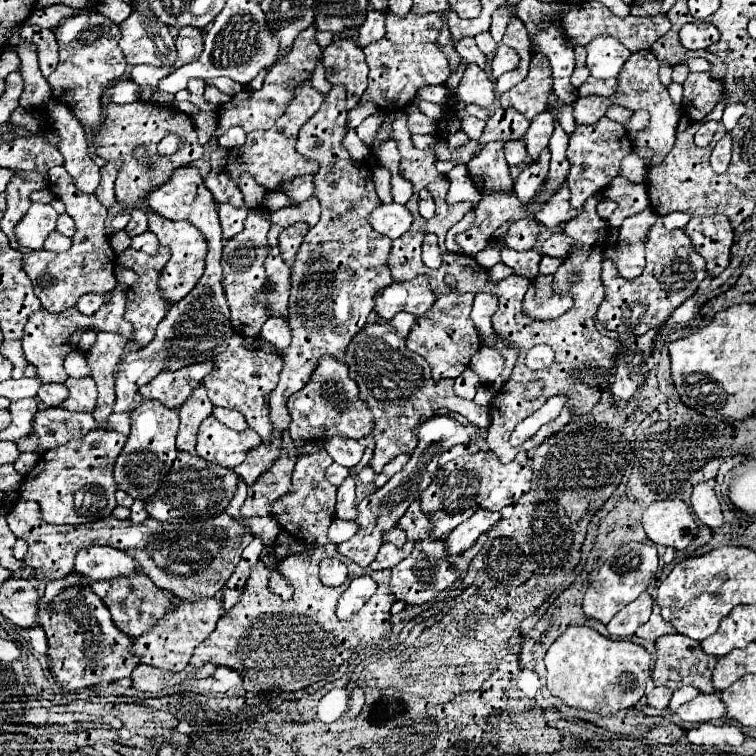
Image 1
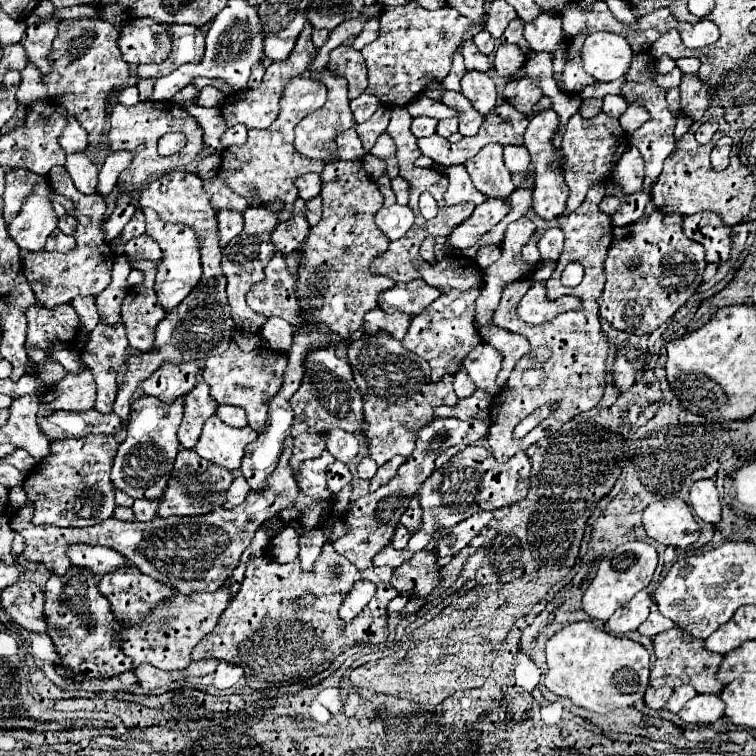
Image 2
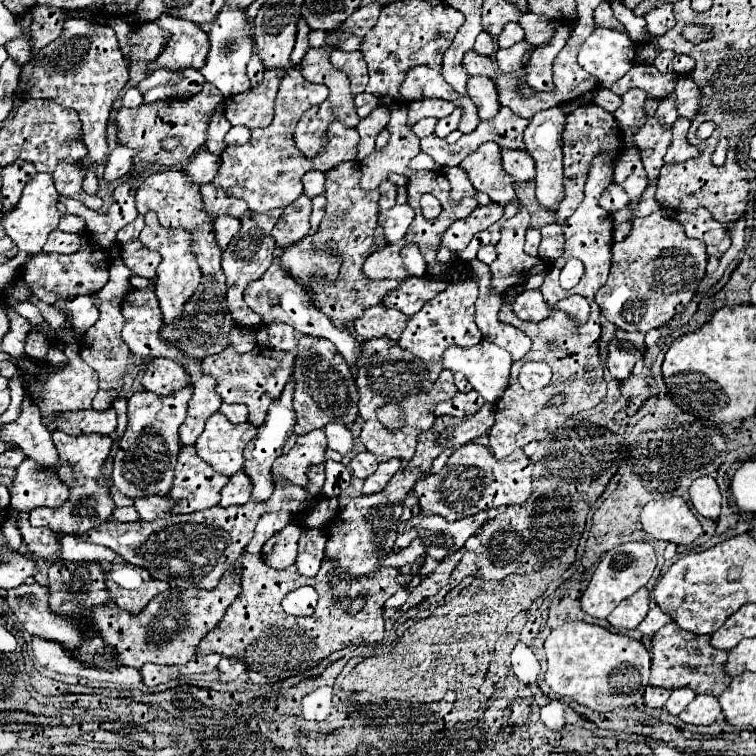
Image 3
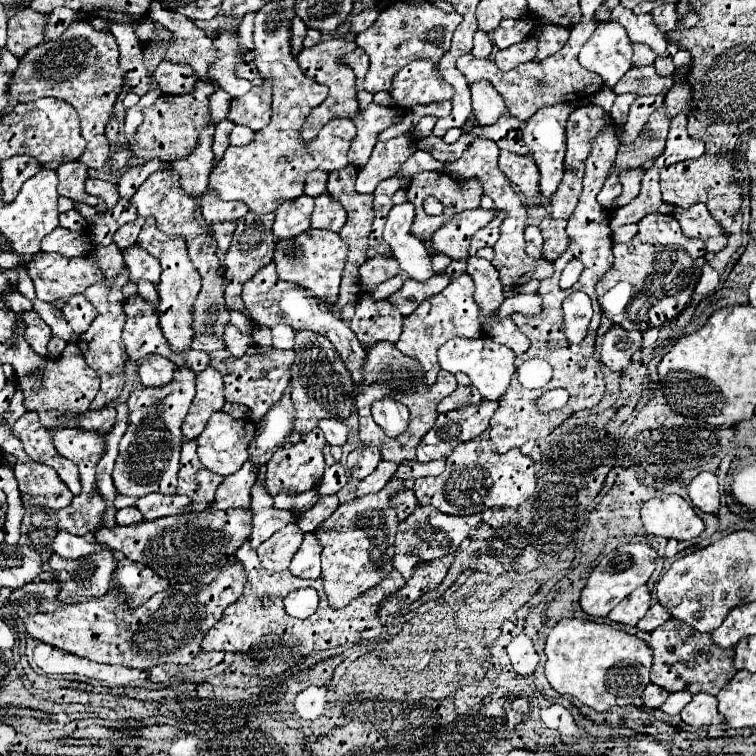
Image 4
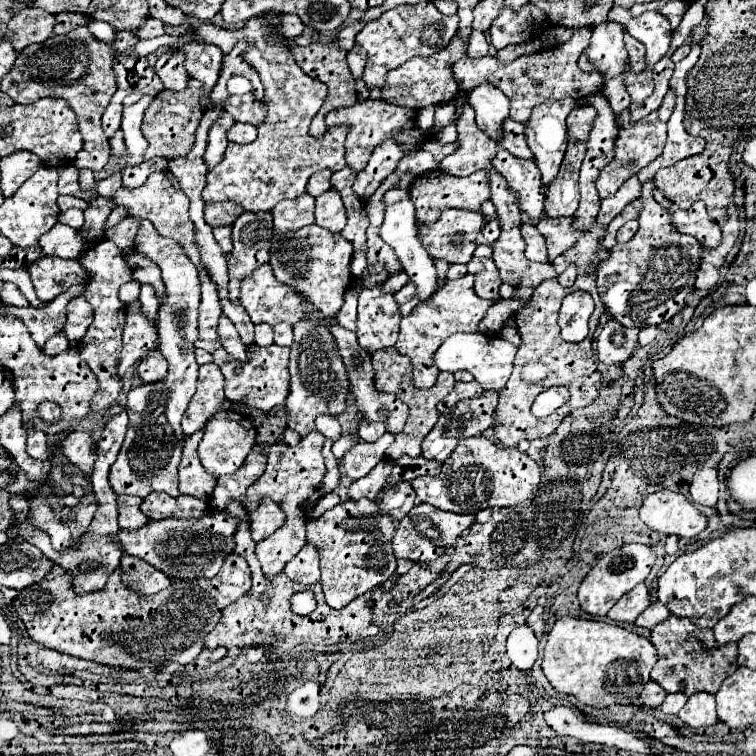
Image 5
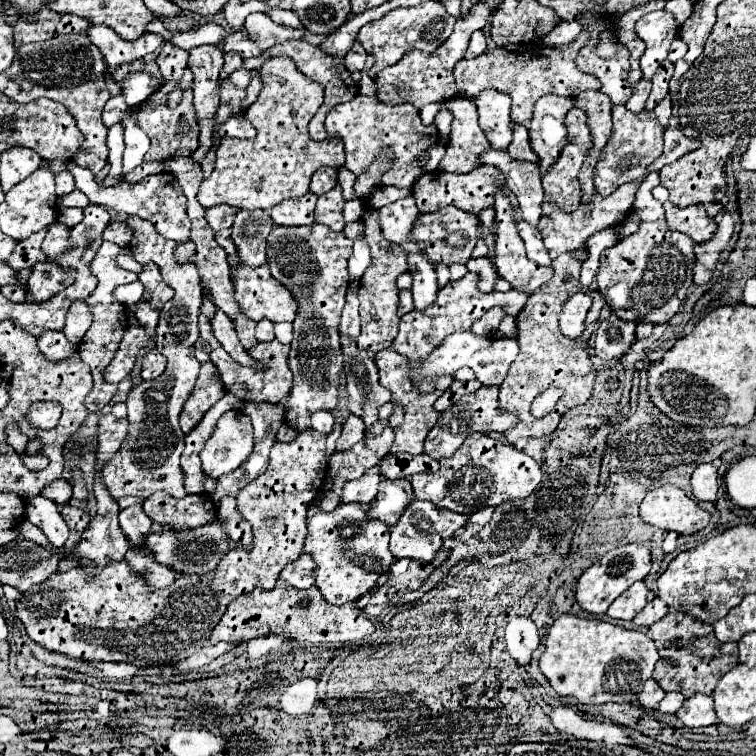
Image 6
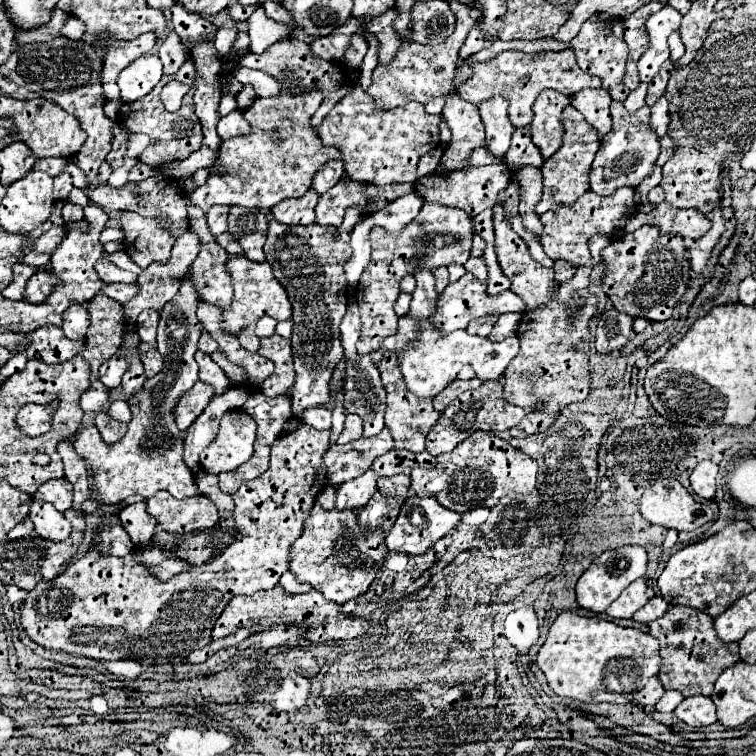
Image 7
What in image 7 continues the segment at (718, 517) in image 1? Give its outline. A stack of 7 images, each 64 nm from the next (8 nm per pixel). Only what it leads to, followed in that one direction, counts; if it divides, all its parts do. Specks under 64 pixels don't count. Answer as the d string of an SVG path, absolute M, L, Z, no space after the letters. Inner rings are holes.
M712 458L698 462L694 472L690 474L692 490L704 500L712 500L716 492L716 474L718 474L718 464Z

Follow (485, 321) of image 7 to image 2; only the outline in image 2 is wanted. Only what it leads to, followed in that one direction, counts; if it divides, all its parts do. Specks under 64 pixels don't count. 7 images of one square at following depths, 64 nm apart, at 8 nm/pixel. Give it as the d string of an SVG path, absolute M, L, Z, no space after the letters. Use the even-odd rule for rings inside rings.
M544 282L534 284L526 296L518 302L518 316L528 324L542 324L552 320L556 314L566 310L576 310L580 300L576 296L562 296L558 300L548 300Z

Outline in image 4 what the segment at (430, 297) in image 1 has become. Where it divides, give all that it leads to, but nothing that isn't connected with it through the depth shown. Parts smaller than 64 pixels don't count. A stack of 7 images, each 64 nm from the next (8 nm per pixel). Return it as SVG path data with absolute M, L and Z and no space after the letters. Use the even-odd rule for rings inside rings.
M436 274L428 284L416 284L416 280L406 280L404 286L394 292L388 300L402 312L402 316L410 316L426 298L442 292L442 288L450 282L446 274Z

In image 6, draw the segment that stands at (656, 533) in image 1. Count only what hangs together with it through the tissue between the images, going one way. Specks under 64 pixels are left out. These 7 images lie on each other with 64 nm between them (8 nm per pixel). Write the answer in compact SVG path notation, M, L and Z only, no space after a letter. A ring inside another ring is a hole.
M674 484L646 492L640 504L640 516L656 528L674 530L678 534L694 534L710 522L710 512Z

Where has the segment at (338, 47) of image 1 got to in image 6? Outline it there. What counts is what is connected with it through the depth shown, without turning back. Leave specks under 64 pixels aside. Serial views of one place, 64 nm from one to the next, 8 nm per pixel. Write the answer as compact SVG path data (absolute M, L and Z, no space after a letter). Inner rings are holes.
M356 42L356 44L350 48L350 52L344 56L346 68L348 68L350 72L354 72L354 70L362 70L364 60L366 60L366 50L364 50L358 42Z

